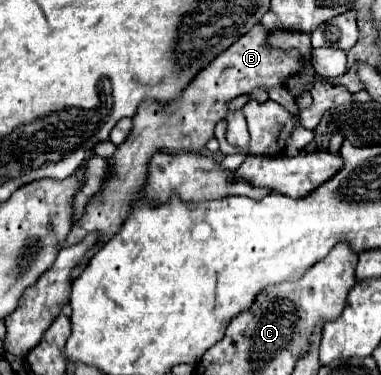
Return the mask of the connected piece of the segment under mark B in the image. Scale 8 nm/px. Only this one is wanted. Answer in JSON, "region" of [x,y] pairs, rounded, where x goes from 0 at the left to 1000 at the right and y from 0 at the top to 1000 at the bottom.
{"region":[[[669,64],[659,85],[638,91],[596,139],[575,144],[522,203],[491,224],[480,256],[449,277],[449,288],[417,288],[407,267],[381,267],[365,283],[365,299],[349,309],[349,347],[344,363],[307,395],[307,405],[286,421],[291,443],[302,448],[302,469],[291,469],[291,491],[281,491],[281,512],[260,523],[260,533],[236,533],[220,571],[176,624],[176,640],[155,656],[202,651],[234,619],[270,619],[281,640],[302,629],[318,597],[333,587],[344,565],[344,533],[365,523],[365,501],[375,501],[375,469],[386,469],[386,427],[407,405],[423,400],[491,400],[522,405],[549,368],[559,368],[564,331],[591,320],[601,272],[633,251],[659,251],[669,235],[727,235],[748,229],[764,208],[764,192],[785,192],[785,149],[774,139],[732,139],[732,128],[711,128],[701,117],[701,75],[690,64]]]}

